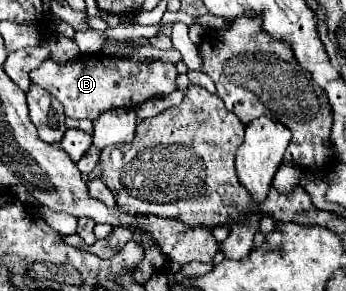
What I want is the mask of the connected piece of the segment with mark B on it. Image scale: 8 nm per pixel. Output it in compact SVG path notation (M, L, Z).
M93 54L93 58L81 58L67 64L57 64L47 58L31 74L31 82L55 96L69 118L87 118L95 120L101 112L113 108L133 108L149 98L165 96L175 90L177 70L171 62L147 62L139 64L133 60L119 60L113 56Z

